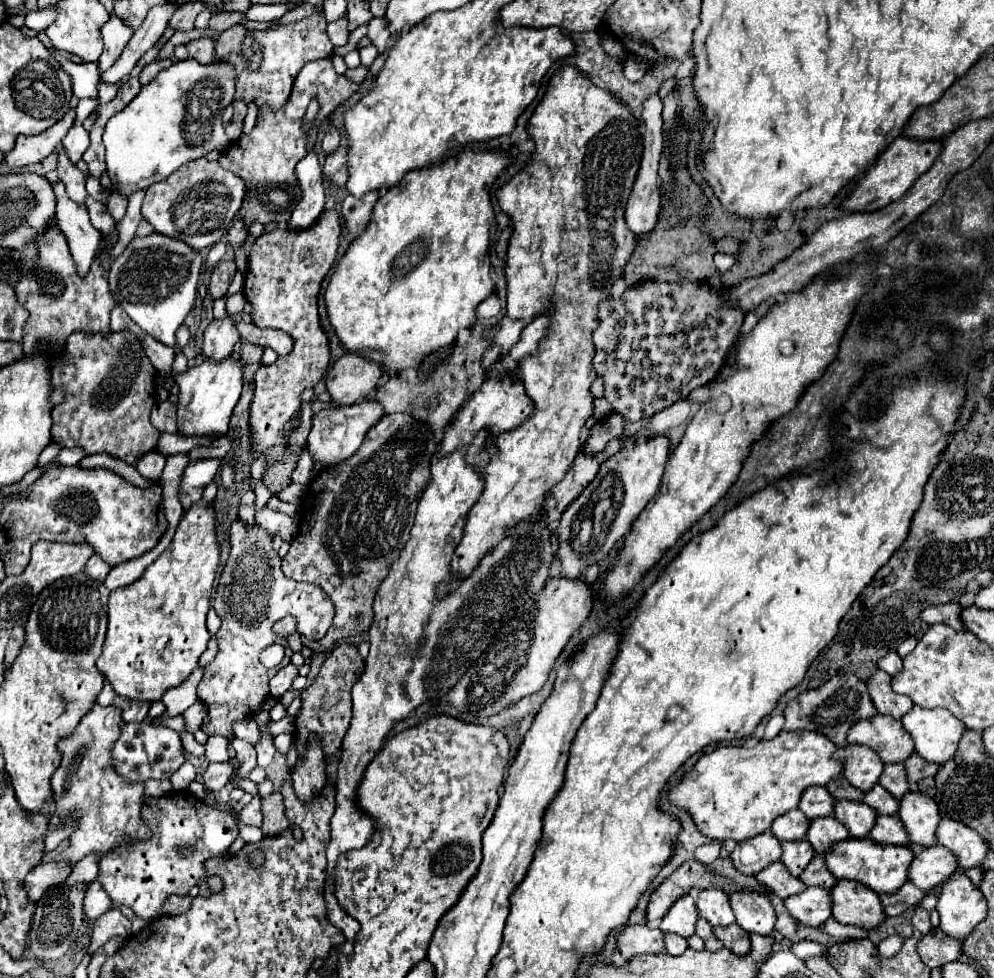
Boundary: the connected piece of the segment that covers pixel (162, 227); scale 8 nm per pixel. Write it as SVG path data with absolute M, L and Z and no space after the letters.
M199 158L199 160L187 162L185 166L181 166L181 170L177 170L177 174L173 174L173 178L167 178L165 182L157 182L157 184L149 186L149 190L145 192L143 206L141 206L141 214L155 228L155 232L165 234L169 238L177 238L195 250L203 250L207 246L217 244L219 238L229 230L235 212L239 212L239 208L243 204L243 196L245 196L245 182L241 178L237 178L229 170L221 168L219 162Z

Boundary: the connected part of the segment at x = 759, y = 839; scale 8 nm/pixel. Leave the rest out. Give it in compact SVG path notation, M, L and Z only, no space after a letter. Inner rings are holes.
M767 830L755 838L739 842L739 846L731 852L731 860L739 872L755 876L769 864L781 860L781 842L771 830Z

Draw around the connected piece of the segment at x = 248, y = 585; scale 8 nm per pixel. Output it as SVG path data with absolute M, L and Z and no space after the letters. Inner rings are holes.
M235 520L229 530L229 540L231 554L221 572L213 600L213 608L221 616L221 628L217 632L219 652L213 662L205 666L203 680L197 686L197 696L209 712L209 722L201 724L201 730L207 736L219 734L225 738L235 736L233 724L237 720L249 718L261 708L271 696L271 676L291 662L293 652L287 646L287 640L273 632L273 624L283 616L295 616L298 632L318 640L325 636L333 620L333 604L319 586L299 584L281 572L281 558L273 552L269 534L261 534L257 526L247 530L241 520ZM271 644L281 644L285 648L285 658L277 668L269 670L261 664L259 656Z

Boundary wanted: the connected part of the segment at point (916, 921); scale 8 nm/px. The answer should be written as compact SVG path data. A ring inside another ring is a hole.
M915 908L915 914L913 914L913 926L915 930L919 930L921 934L929 934L933 930L931 922L929 922L929 912L923 910L923 908Z

